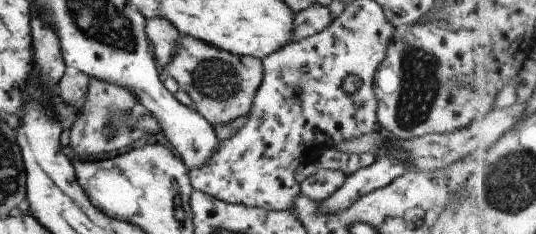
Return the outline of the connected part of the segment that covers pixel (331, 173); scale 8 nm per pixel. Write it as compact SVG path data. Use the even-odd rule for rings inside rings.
M317 169L299 184L299 192L302 192L306 198L319 202L328 198L331 192L336 192L344 180L346 174L340 170Z

